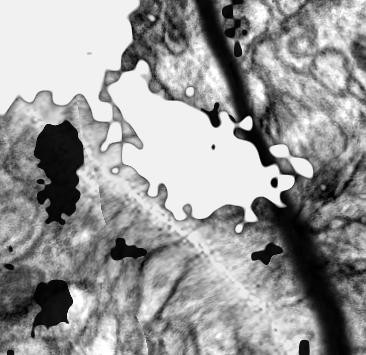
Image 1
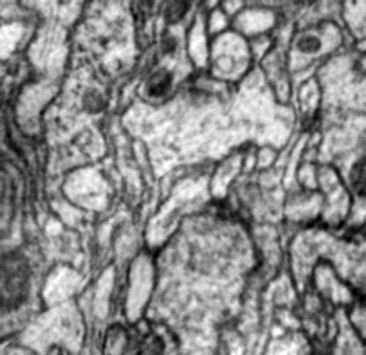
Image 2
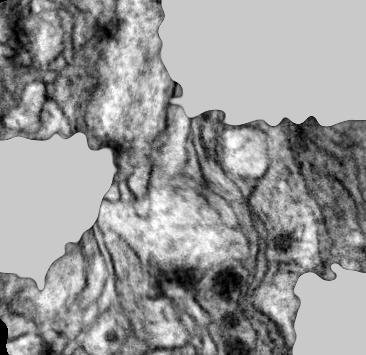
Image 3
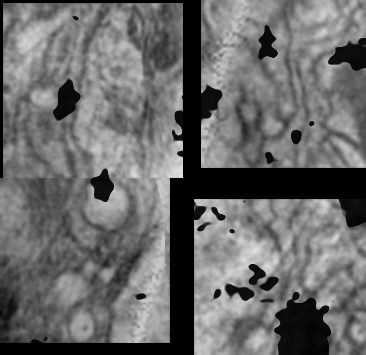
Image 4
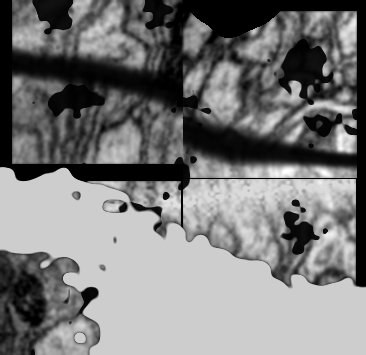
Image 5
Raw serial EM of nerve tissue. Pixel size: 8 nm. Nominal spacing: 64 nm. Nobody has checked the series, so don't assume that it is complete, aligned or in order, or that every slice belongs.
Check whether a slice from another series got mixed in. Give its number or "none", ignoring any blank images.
none

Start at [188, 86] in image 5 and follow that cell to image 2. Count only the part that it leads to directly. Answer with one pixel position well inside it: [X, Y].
[232, 2]

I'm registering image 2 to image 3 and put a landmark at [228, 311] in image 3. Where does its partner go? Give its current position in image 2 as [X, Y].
[170, 55]

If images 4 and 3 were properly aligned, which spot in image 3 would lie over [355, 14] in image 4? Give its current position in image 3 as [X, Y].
[62, 344]

